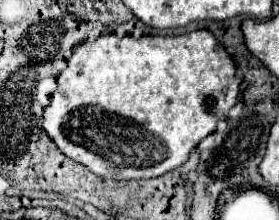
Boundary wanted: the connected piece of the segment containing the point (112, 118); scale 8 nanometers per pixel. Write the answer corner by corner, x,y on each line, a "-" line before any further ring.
196,30
190,34
182,34
182,36
140,36
140,38
134,38
134,36
118,38
118,36
110,34
110,36
100,36
94,42
84,42
74,48
74,54
68,60
66,70
58,76
58,90
52,94
50,106
46,106
46,110
44,110
42,126
44,126
46,134
56,142
56,146
60,148
62,154
76,160
78,164
84,164
90,172
94,172
102,178
110,178
110,180
156,178
156,176
162,176
166,172
182,166
190,158
190,152
198,146
198,142
214,132
218,120
228,118
230,108
238,102
238,92
240,92
240,78
236,76
236,66
234,66
232,58
228,56
228,52
224,50
224,46
208,30

